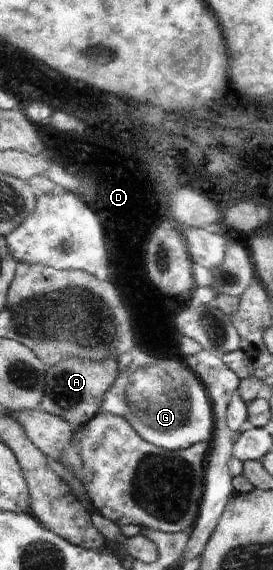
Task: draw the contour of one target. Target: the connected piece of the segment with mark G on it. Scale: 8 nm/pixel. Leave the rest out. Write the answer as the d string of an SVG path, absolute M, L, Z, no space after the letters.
M140 349L131 351L130 366L120 373L112 389L105 394L100 410L124 416L140 428L146 440L165 450L183 450L191 445L210 443L214 417L209 394L188 371L184 360L154 359Z

